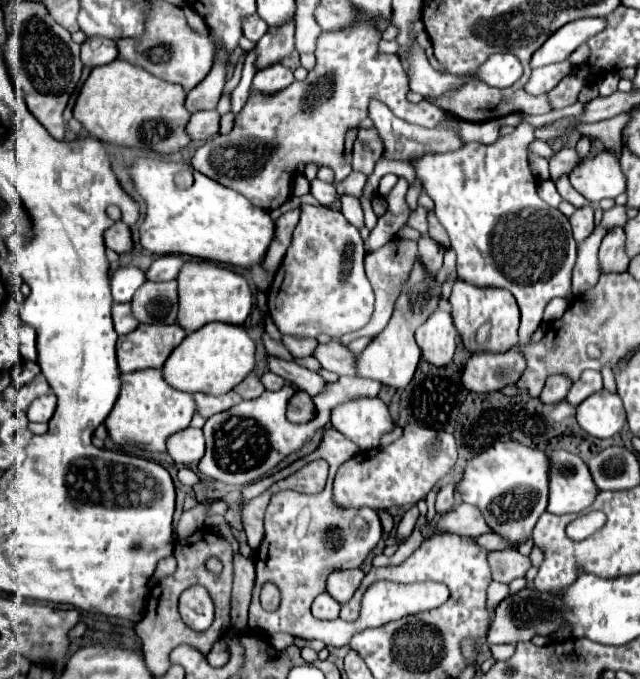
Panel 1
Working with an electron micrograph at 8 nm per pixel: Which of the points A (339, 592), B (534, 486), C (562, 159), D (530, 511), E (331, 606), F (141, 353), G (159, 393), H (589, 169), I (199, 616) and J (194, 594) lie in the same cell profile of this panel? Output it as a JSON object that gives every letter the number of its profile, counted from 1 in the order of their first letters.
{"A":1,"B":2,"C":3,"D":2,"E":4,"F":5,"G":6,"H":7,"I":8,"J":8}

